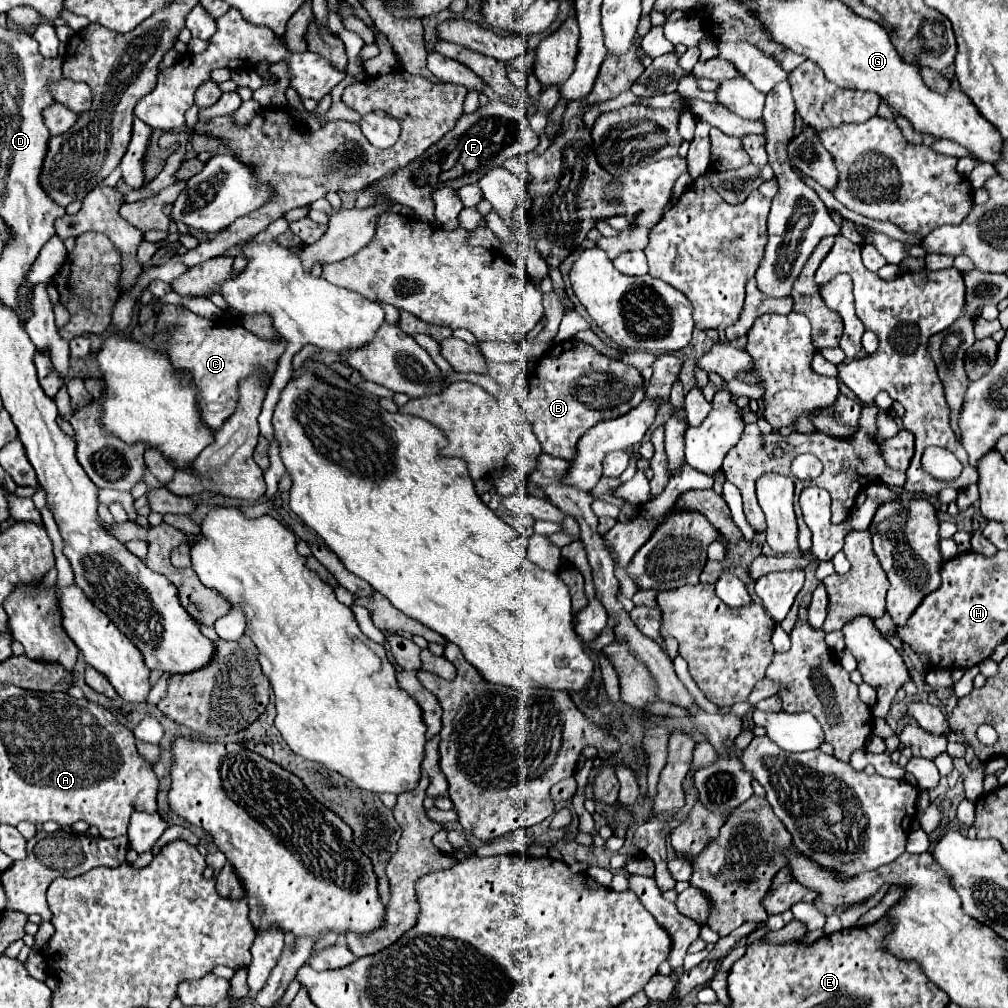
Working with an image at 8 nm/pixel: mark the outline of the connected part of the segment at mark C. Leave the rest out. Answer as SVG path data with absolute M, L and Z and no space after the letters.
M162 306L156 330L166 330L168 326L174 328L170 332L170 344L168 354L172 360L172 366L178 374L188 374L190 382L198 390L198 412L202 414L202 422L206 422L210 428L218 430L224 420L236 410L238 404L238 382L252 374L258 366L266 368L268 372L274 372L274 366L282 352L286 350L286 342L266 342L258 336L244 330L238 322L226 324L218 320L208 320L192 314L184 306Z

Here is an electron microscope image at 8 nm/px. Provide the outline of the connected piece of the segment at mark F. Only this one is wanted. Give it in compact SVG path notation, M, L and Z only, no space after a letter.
M490 102L478 108L474 114L464 114L458 124L444 134L438 144L430 146L418 160L412 160L408 166L398 172L384 176L356 194L356 208L364 210L378 204L378 198L394 200L398 204L410 206L416 212L416 218L422 222L434 222L434 202L432 192L446 186L464 186L478 184L482 174L490 168L500 166L512 156L532 152L540 144L536 132L530 128L528 114L524 108L510 106L506 102Z

